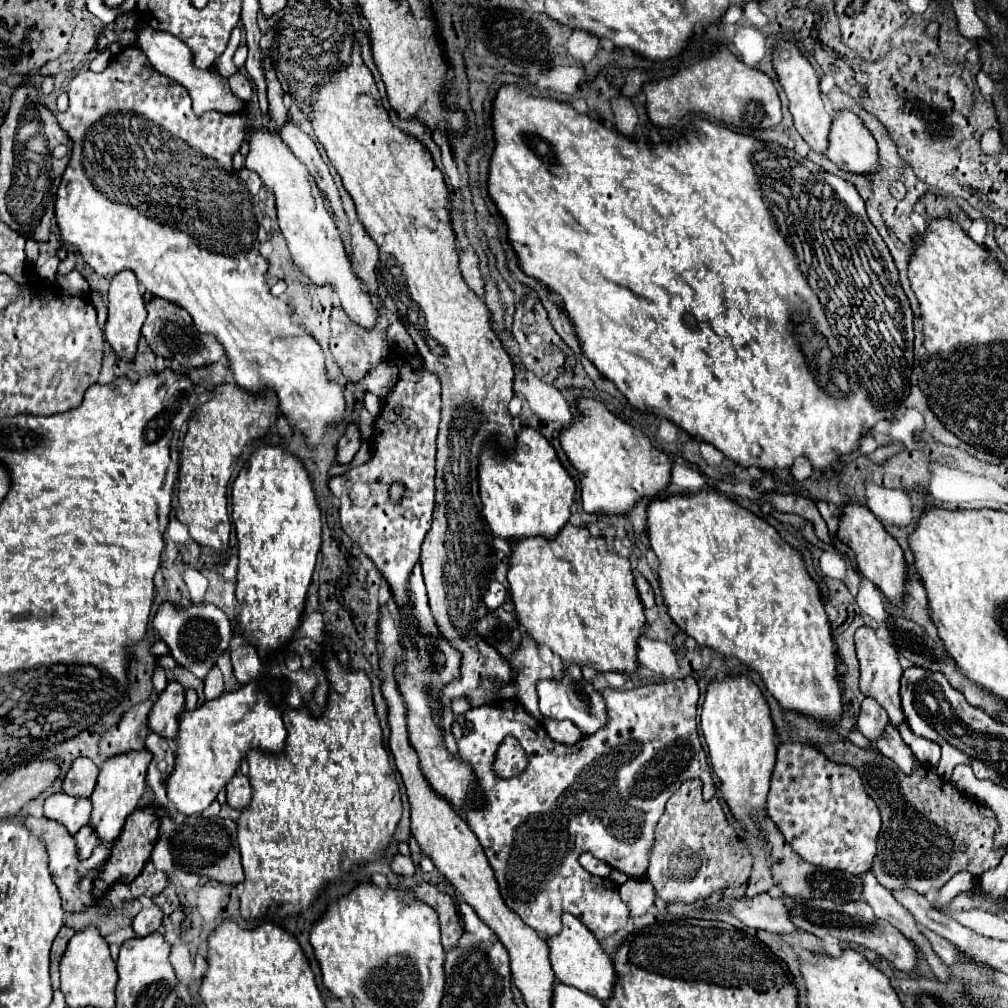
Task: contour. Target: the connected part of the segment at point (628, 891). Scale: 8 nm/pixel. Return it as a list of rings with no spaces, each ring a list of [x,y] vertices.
[[[630,878],[622,886],[618,886],[618,894],[622,902],[628,906],[632,916],[642,916],[650,908],[654,908],[654,886],[648,880]]]

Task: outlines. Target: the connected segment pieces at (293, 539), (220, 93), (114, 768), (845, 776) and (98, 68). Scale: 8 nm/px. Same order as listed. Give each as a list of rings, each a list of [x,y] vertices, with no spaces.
[[[262,446],[250,454],[246,466],[240,470],[238,478],[232,484],[232,508],[240,556],[236,578],[240,624],[244,630],[244,640],[252,644],[260,652],[260,656],[268,658],[268,654],[286,644],[300,626],[300,612],[306,602],[308,586],[312,582],[312,572],[320,550],[320,508],[302,460],[282,450],[280,446]]]
[[[146,26],[146,28],[138,30],[138,48],[144,50],[148,60],[152,62],[152,66],[160,74],[176,80],[178,84],[182,84],[188,90],[196,114],[204,114],[208,110],[216,110],[216,112],[222,112],[222,114],[232,114],[232,112],[246,114],[248,112],[248,102],[244,102],[242,98],[232,94],[232,90],[228,86],[228,80],[224,76],[220,76],[216,70],[212,70],[212,68],[208,68],[208,70],[196,68],[190,48],[180,38],[172,36],[170,32],[152,30],[150,26]]]
[[[148,750],[140,752],[128,752],[124,756],[114,756],[112,760],[106,760],[102,764],[98,784],[90,796],[92,802],[92,816],[90,826],[100,838],[100,844],[110,844],[124,826],[124,820],[138,808],[138,800],[146,788],[146,770],[152,756],[148,756]]]
[[[782,742],[776,752],[766,812],[792,850],[822,868],[864,874],[870,870],[880,832],[880,812],[852,766],[828,760],[810,744]]]
[[[106,48],[106,50],[102,50],[102,52],[100,52],[92,62],[90,62],[90,66],[88,66],[88,68],[90,68],[92,72],[102,72],[102,70],[108,66],[110,58],[112,58],[112,54],[110,54],[110,50]]]

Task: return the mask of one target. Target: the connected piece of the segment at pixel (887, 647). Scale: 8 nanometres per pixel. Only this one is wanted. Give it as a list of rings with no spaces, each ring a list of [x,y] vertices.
[[[870,626],[858,628],[856,634],[854,634],[854,642],[856,642],[856,656],[858,656],[858,662],[860,662],[860,692],[864,696],[874,698],[886,710],[890,724],[898,726],[900,722],[904,722],[902,708],[900,708],[902,666],[898,662],[898,654],[896,654],[894,646],[888,640],[878,638],[876,630],[872,630]]]

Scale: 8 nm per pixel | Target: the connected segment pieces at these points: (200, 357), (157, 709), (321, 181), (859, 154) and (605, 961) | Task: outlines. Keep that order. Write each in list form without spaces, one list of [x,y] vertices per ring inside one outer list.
[[[154,298],[146,304],[146,312],[148,312],[148,318],[142,326],[142,336],[146,338],[148,346],[152,348],[156,356],[176,360],[184,368],[208,366],[208,364],[218,362],[224,356],[224,348],[220,346],[220,342],[216,342],[214,336],[198,334],[198,330],[190,324],[190,316],[180,306],[162,298]]]
[[[170,680],[158,694],[152,712],[148,714],[148,728],[162,738],[176,736],[176,716],[184,710],[184,688]]]
[[[288,120],[280,130],[280,136],[282,140],[292,148],[292,152],[296,152],[298,160],[308,168],[308,172],[314,176],[318,188],[326,194],[326,200],[330,202],[332,210],[334,210],[334,216],[336,216],[336,222],[342,230],[348,230],[348,218],[344,214],[344,208],[342,208],[342,200],[340,200],[340,194],[338,194],[338,188],[330,176],[330,170],[328,166],[324,164],[314,140],[302,132],[292,120]]]
[[[838,110],[832,118],[826,156],[842,170],[868,174],[876,168],[878,146],[862,120],[848,110]]]
[[[564,912],[562,914],[562,932],[548,938],[546,942],[550,948],[550,962],[552,962],[556,980],[560,980],[562,984],[580,988],[582,992],[588,992],[590,996],[596,996],[602,1002],[608,1000],[608,996],[612,996],[612,988],[614,988],[614,980],[616,980],[616,972],[612,968],[612,958],[602,950],[602,946],[596,942],[592,932],[588,932],[588,928],[584,928],[584,924],[580,924],[580,920],[572,918],[572,914]]]

